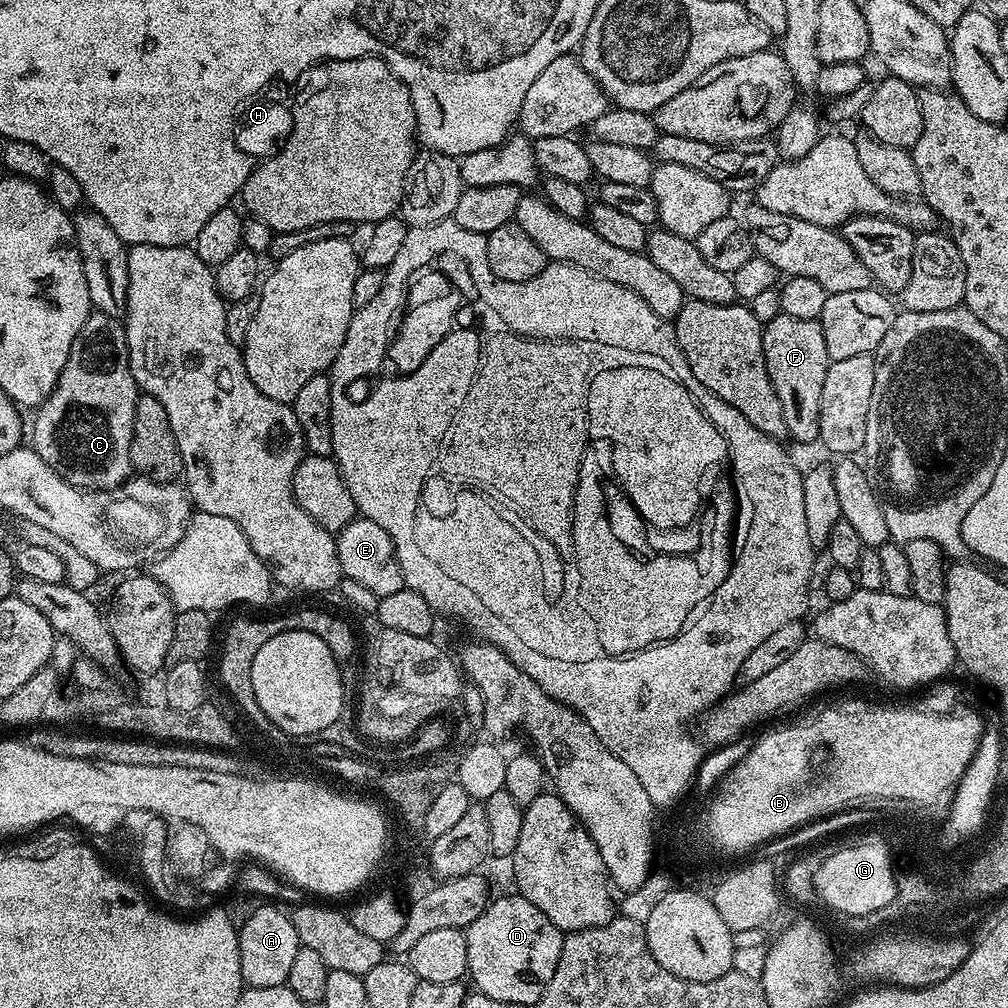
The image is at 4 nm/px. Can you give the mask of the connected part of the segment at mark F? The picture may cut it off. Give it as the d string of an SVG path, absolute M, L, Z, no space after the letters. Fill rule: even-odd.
M775 316L764 329L764 357L774 394L782 402L782 416L786 418L788 436L800 444L816 444L820 438L818 414L822 406L822 382L830 363L826 354L826 338L822 338L819 320Z

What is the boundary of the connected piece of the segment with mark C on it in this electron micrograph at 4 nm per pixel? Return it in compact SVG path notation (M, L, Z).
M93 311L92 315L88 317L88 321L82 326L80 333L76 335L76 341L70 350L70 358L66 358L66 366L62 370L54 390L46 397L43 404L35 409L34 416L36 416L36 421L30 424L30 447L36 451L38 458L42 458L42 462L49 464L63 480L70 482L70 486L85 488L87 492L110 492L119 489L119 484L128 475L133 475L134 472L132 459L130 458L130 442L134 434L134 410L136 409L137 395L138 389L134 382L134 374L130 370L130 362L128 361L128 343L126 342L123 323L117 317Z

